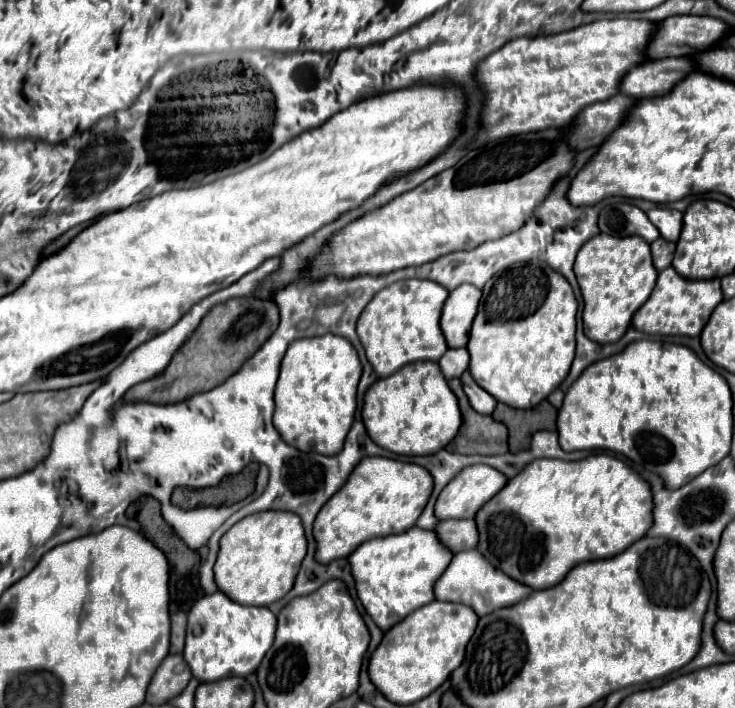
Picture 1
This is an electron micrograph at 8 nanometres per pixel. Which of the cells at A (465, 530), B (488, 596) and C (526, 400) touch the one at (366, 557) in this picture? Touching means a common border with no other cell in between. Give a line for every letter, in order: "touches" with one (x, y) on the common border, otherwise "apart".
A: touches (441, 543)
B: touches (440, 577)
C: apart

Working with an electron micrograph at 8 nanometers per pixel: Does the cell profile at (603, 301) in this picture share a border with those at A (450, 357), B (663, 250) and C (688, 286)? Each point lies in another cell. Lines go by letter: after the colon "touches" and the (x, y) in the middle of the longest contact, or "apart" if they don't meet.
A: apart
B: touches (652, 259)
C: touches (646, 300)

